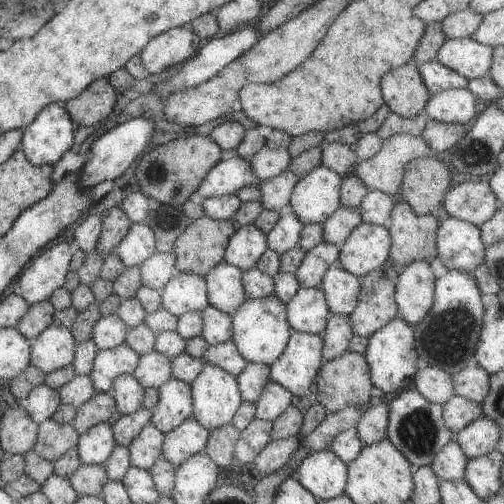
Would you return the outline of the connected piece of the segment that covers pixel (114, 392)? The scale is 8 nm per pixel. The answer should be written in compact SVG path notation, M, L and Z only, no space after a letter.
M129 373L120 374L109 390L115 401L116 415L131 414L141 407L145 389Z

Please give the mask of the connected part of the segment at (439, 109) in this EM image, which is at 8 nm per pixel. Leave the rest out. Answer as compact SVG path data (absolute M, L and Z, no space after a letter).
M466 88L445 89L430 95L423 106L423 114L429 121L466 124L479 112L477 101Z

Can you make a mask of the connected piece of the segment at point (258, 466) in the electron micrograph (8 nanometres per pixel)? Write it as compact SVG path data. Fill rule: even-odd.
M295 436L270 440L257 453L251 464L262 475L271 474L277 468L281 468L293 456L298 444L298 438Z

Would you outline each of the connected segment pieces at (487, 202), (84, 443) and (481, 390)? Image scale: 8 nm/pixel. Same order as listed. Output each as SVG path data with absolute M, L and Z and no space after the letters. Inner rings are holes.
M460 178L442 200L447 216L479 226L499 207L486 179Z
M102 422L78 435L75 450L83 464L102 465L115 445L110 422Z
M479 365L466 366L451 375L451 382L453 385L453 395L465 398L481 404L488 393L488 378L487 374Z

